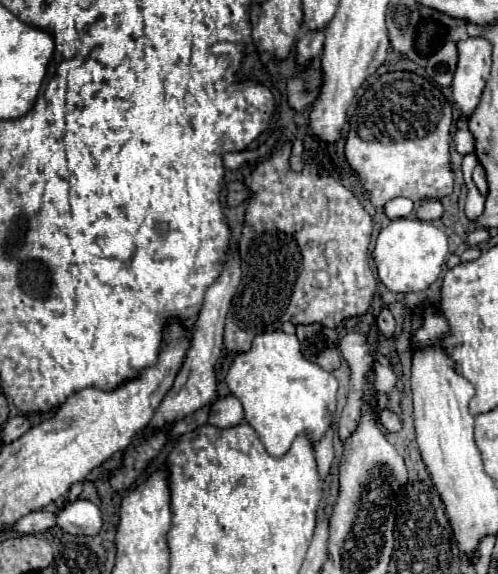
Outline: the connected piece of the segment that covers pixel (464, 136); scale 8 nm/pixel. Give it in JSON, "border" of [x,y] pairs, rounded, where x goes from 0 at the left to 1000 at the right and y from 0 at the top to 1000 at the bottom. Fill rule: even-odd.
{"border":[[[918,209],[918,223],[922,223],[922,230],[914,233],[914,240],[910,240],[910,247],[914,247],[914,258],[918,258],[918,265],[922,268],[942,268],[942,265],[950,265],[950,233],[942,230],[942,223],[938,223],[938,209]]]}

